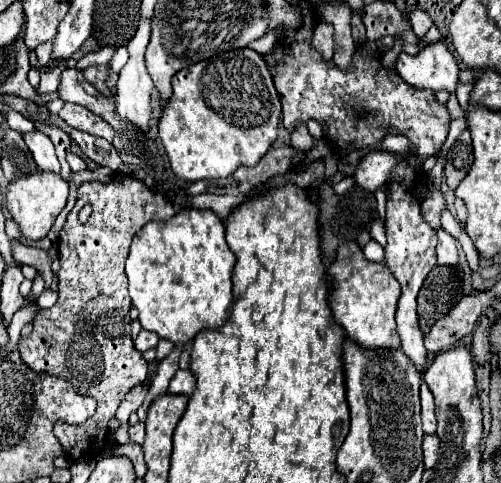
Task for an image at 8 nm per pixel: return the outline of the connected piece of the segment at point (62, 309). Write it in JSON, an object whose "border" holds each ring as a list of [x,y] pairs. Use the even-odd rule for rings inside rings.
{"border":[[[114,172],[108,184],[84,182],[78,186],[76,206],[60,230],[58,302],[48,310],[40,310],[32,332],[18,342],[22,360],[34,372],[64,378],[78,392],[90,394],[98,402],[96,414],[82,424],[72,426],[62,420],[54,424],[53,433],[64,452],[76,460],[96,458],[104,452],[108,420],[118,410],[124,394],[148,376],[148,362],[142,360],[130,338],[130,296],[124,262],[134,232],[150,220],[168,220],[174,216],[174,208],[140,208],[140,192],[150,192],[150,188],[122,172]],[[84,204],[92,204],[94,210],[88,222],[80,224],[78,206]],[[78,334],[82,342],[74,340]]]}

